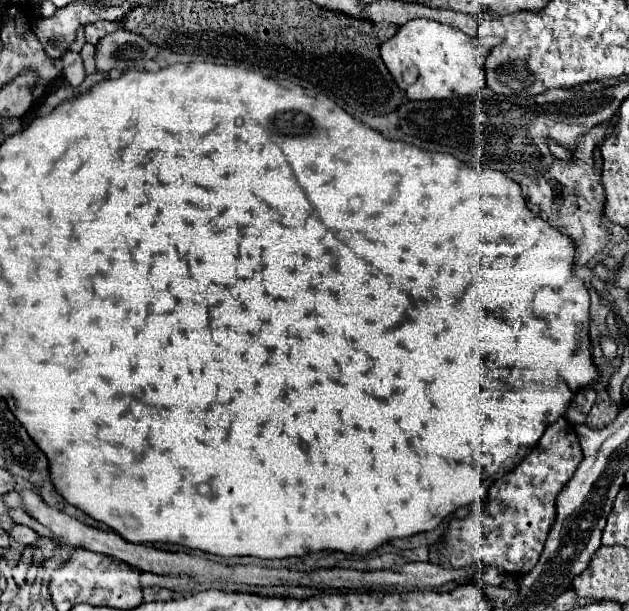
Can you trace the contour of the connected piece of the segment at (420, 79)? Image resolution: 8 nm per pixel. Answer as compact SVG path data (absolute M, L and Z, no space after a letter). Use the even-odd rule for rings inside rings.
M414 19L380 47L382 61L398 87L412 101L476 95L484 87L484 59L488 49L466 33L430 19ZM416 67L416 75L414 75Z

